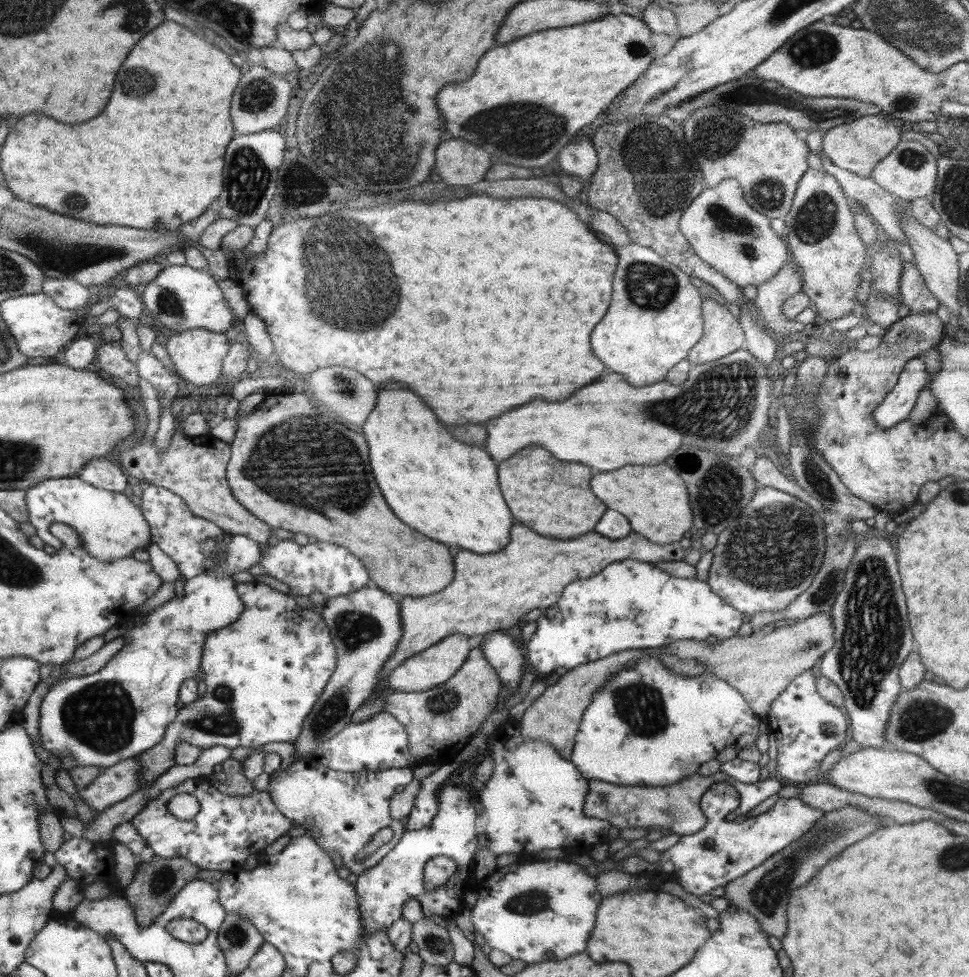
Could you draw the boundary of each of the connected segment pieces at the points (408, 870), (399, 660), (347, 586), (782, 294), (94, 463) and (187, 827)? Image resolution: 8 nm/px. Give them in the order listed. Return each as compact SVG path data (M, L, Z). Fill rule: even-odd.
M443 785L440 793L437 794L438 812L428 827L418 830L405 830L397 845L378 862L376 866L371 866L363 874L358 875L356 880L357 906L361 912L361 922L363 922L363 932L375 932L379 928L385 928L396 922L402 916L404 903L409 898L415 898L423 908L424 917L429 918L433 914L439 914L449 920L453 920L465 908L463 897L471 889L471 876L474 875L474 854L482 848L476 840L476 810L472 806L470 794L473 788L463 786ZM444 855L456 861L457 867L454 875L448 879L444 888L426 891L424 887L424 867L427 860L435 856Z
M514 524L510 528L510 544L500 551L490 554L472 554L468 550L458 550L454 556L454 580L438 594L430 594L416 598L405 596L400 598L399 613L401 616L402 634L397 642L396 650L383 664L381 677L386 677L390 671L400 666L407 658L422 652L429 646L440 642L444 637L451 635L464 635L473 641L480 636L492 631L500 631L500 628L512 628L523 620L526 613L534 608L548 608L552 606L562 594L568 584L575 580L584 580L598 574L604 567L612 562L620 560L640 560L642 562L674 562L682 561L687 550L679 544L658 545L648 541L637 532L632 531L624 539L612 540L596 532L584 534L576 540L563 540L544 538L536 534L534 530Z
M292 539L279 540L276 546L270 547L262 556L259 564L272 578L288 584L292 588L292 594L301 600L307 598L315 590L322 592L328 600L370 584L368 572L364 570L362 562L354 558L348 550L334 546L330 542L318 541L315 544L300 546Z
M791 263L784 266L776 278L772 278L770 282L764 282L757 286L758 294L754 305L761 313L763 322L766 322L772 339L780 339L784 335L792 335L802 332L802 330L794 330L791 323L783 315L782 305L786 300L802 291L803 281L801 274Z
M95 458L88 462L77 475L96 488L122 492L128 482L128 477L124 470L116 463L107 458Z
M208 776L190 778L176 787L164 790L133 817L132 824L156 855L162 858L187 858L201 870L223 872L242 867L250 856L256 856L260 850L264 851L266 846L294 827L294 823L275 807L269 792L253 788L248 796L228 796L214 788ZM180 793L197 798L200 809L192 820L178 820L166 808L168 802Z

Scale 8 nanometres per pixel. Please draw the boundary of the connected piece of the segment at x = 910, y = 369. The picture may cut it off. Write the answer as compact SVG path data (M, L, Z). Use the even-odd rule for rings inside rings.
M913 358L904 365L898 382L884 398L884 401L873 410L873 417L880 428L887 429L896 423L908 419L914 409L919 392L929 380L926 364L919 358Z

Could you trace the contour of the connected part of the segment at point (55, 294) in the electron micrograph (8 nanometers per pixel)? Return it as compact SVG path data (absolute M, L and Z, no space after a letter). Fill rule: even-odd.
M44 278L42 293L50 296L54 303L64 310L79 311L90 305L90 292L88 287L76 282L76 280L48 279Z

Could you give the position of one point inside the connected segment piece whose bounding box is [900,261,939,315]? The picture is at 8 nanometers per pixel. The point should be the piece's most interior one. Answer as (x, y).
(913, 291)

